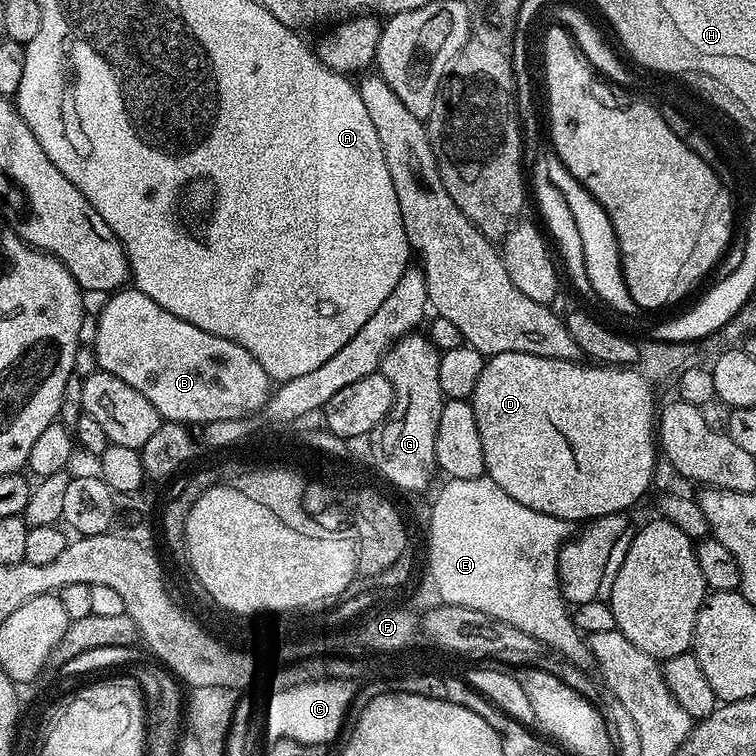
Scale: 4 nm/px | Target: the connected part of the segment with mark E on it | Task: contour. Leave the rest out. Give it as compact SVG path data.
M487 474L478 478L458 478L457 480L448 478L443 482L445 484L441 486L440 493L437 494L436 501L432 504L432 513L428 516L428 572L432 575L433 586L436 587L437 594L435 593L435 595L441 601L444 599L445 605L460 604L464 608L485 612L487 616L492 616L495 620L510 622L510 626L518 626L518 630L526 630L526 634L538 638L538 642L544 647L561 652L563 656L572 658L575 657L575 652L581 651L583 653L586 644L582 639L582 633L576 629L576 625L572 622L569 605L560 591L559 570L557 568L560 549L573 535L573 525L569 521L559 520L550 514L530 510L530 506L522 506L522 502L514 502L514 498L510 498L510 494L506 494L506 490L502 490L502 486L498 486Z

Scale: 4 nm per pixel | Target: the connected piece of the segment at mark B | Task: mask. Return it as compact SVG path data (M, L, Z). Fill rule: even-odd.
M117 290L111 293L110 298L104 304L104 309L100 312L100 317L96 320L96 364L95 367L101 372L112 372L114 378L122 378L126 386L134 386L143 396L154 406L154 410L160 412L161 417L168 422L189 422L188 420L200 420L207 422L210 420L221 420L222 418L242 418L243 416L257 413L268 403L268 397L273 391L273 381L265 377L262 366L256 364L256 360L238 346L238 342L229 340L217 340L214 334L200 332L198 326L184 324L182 318L170 316L166 310L158 306L158 302L146 300L142 293L135 290Z

